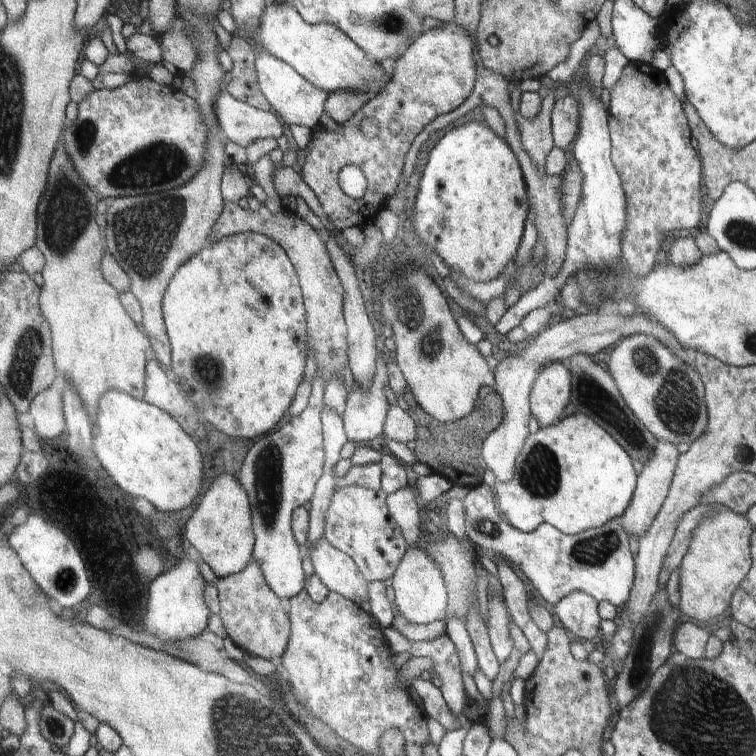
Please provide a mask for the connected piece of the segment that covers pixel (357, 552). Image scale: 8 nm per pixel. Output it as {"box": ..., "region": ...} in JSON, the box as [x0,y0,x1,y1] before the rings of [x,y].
{"box":[325,484,410,581],"region":[[[349,484],[338,488],[326,515],[325,537],[356,563],[367,581],[393,579],[401,560],[410,549],[403,532],[389,511],[385,490]]]}

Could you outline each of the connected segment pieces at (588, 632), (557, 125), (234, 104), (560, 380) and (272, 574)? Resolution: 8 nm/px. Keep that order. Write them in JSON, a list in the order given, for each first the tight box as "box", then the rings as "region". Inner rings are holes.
[{"box":[553,592,599,640],"region":[[[571,592],[553,606],[553,612],[567,633],[591,640],[599,629],[597,604],[583,592]]]},{"box":[550,93,578,152],"region":[[[574,93],[553,102],[550,111],[552,147],[565,152],[575,141],[578,132],[578,101]]]},{"box":[215,91,283,149],"region":[[[228,91],[217,98],[215,112],[226,139],[244,149],[257,140],[283,136],[283,120],[280,117],[236,100]]]},{"box":[528,362,570,426],"region":[[[545,362],[535,370],[528,404],[537,424],[551,426],[562,418],[570,398],[570,373],[565,362]]]},{"box":[237,366,326,599],"region":[[[321,366],[312,380],[309,405],[301,416],[295,416],[277,432],[261,438],[247,453],[237,476],[252,508],[252,520],[256,544],[254,560],[261,566],[263,578],[281,599],[295,598],[306,589],[307,572],[303,562],[303,550],[293,532],[293,514],[297,508],[312,502],[326,462],[323,425],[323,394],[325,378]]]}]

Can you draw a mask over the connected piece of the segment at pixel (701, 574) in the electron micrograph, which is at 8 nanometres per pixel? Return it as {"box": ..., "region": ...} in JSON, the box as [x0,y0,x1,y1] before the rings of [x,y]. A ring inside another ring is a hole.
{"box":[676,504,753,622],"region":[[[723,504],[711,505],[711,514],[701,518],[693,528],[691,542],[676,569],[678,576],[678,613],[683,613],[692,622],[721,622],[727,618],[729,600],[737,586],[751,568],[749,538],[753,528],[741,514],[733,514]]]}

